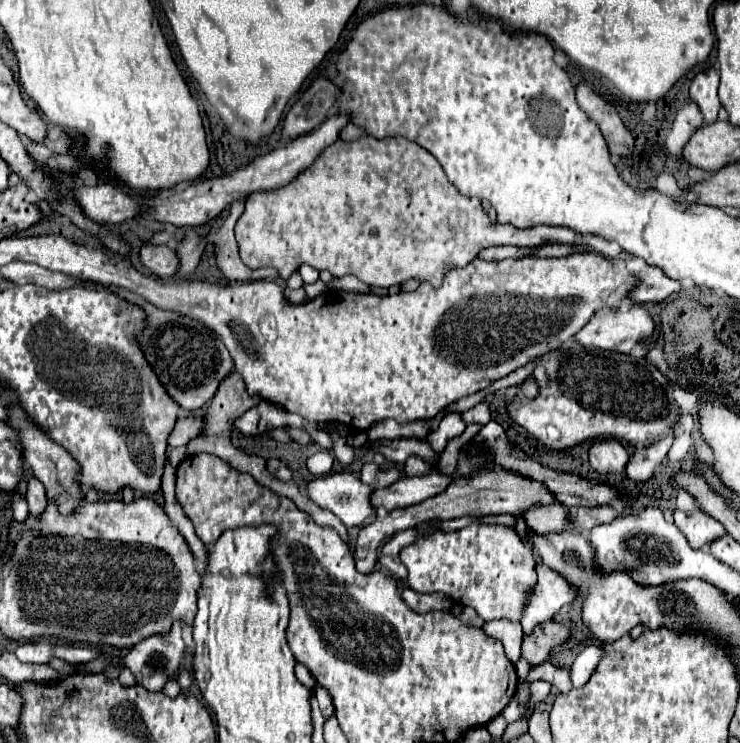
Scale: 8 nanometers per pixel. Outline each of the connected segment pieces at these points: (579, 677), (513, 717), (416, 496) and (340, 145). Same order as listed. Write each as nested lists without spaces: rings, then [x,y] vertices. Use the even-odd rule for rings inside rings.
[[[595,643],[595,645],[587,645],[579,657],[575,659],[575,663],[571,665],[571,681],[573,681],[573,687],[583,687],[589,677],[593,675],[593,671],[597,669],[599,661],[605,657],[605,649],[603,645]]]
[[[513,699],[513,703],[509,703],[509,707],[507,707],[501,715],[505,717],[505,721],[507,721],[507,723],[513,723],[513,721],[517,721],[523,713],[525,713],[525,709],[517,703],[517,699]]]
[[[437,470],[425,476],[401,477],[389,487],[373,489],[371,503],[375,507],[375,513],[389,513],[399,507],[409,507],[413,503],[421,503],[423,499],[429,499],[441,493],[453,481],[453,478]]]
[[[363,135],[351,143],[337,139],[293,183],[271,193],[253,193],[247,199],[245,211],[235,225],[235,235],[241,259],[251,269],[275,267],[281,279],[289,279],[291,273],[307,263],[319,271],[327,269],[335,277],[353,275],[367,285],[391,287],[401,285],[413,277],[437,285],[441,283],[441,273],[445,273],[445,267],[467,265],[483,247],[541,247],[547,243],[575,245],[579,233],[551,225],[537,225],[533,229],[517,229],[503,223],[493,225],[487,215],[483,229],[481,201],[477,197],[461,195],[459,189],[447,181],[445,171],[427,149],[407,141],[405,137],[375,139],[371,135]],[[279,195],[287,195],[287,201],[279,203]]]

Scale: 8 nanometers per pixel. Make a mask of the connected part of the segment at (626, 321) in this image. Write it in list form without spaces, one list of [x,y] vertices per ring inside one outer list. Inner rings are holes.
[[[629,305],[621,311],[601,311],[593,323],[585,325],[577,335],[575,343],[585,349],[601,349],[631,353],[631,349],[643,339],[651,337],[655,321],[641,305]]]

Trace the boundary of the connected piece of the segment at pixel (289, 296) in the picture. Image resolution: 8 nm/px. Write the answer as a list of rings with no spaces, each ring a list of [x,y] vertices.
[[[285,287],[285,299],[289,303],[293,303],[293,305],[303,305],[307,301],[307,295],[305,295],[303,289],[289,289],[289,287]]]

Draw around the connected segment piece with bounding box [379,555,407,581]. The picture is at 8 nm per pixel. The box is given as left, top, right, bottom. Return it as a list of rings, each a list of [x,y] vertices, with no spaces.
[[[379,555],[379,565],[385,567],[395,579],[401,579],[401,581],[407,579],[407,575],[405,575],[405,565],[401,563],[399,557],[385,557],[385,555]]]

